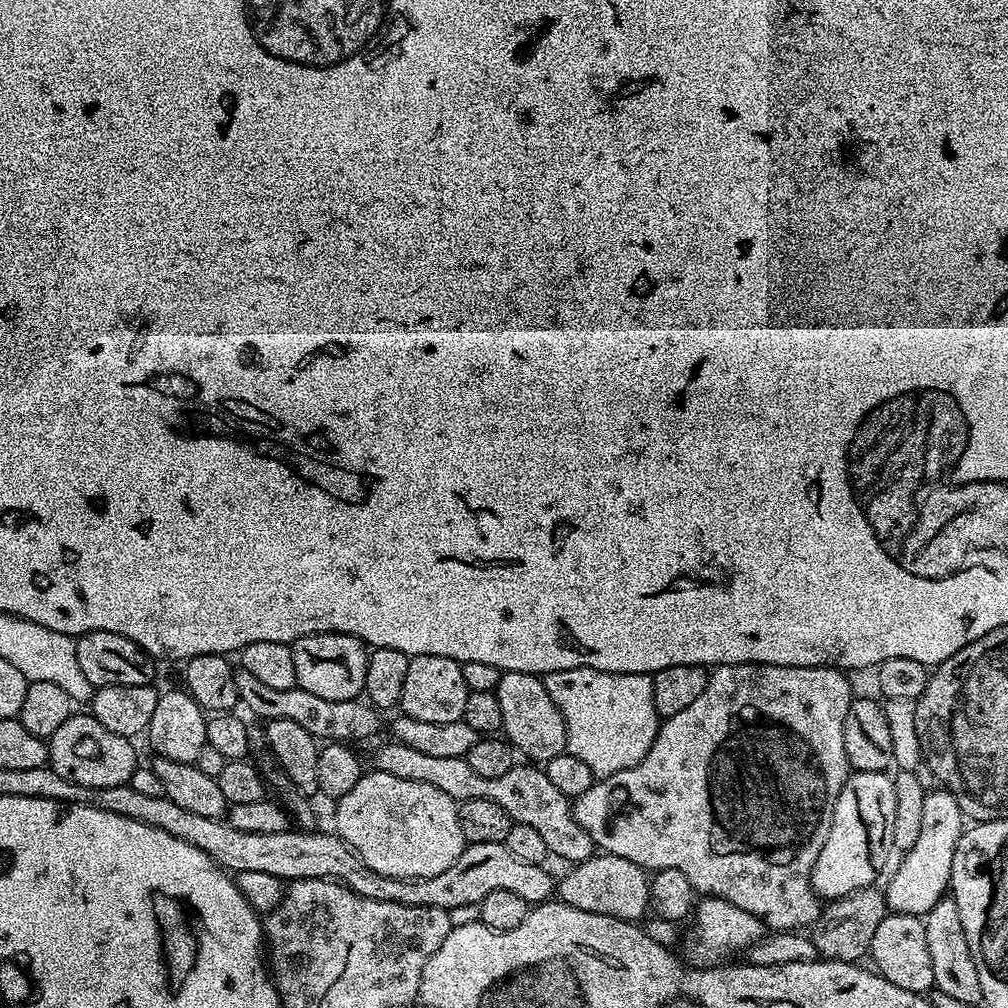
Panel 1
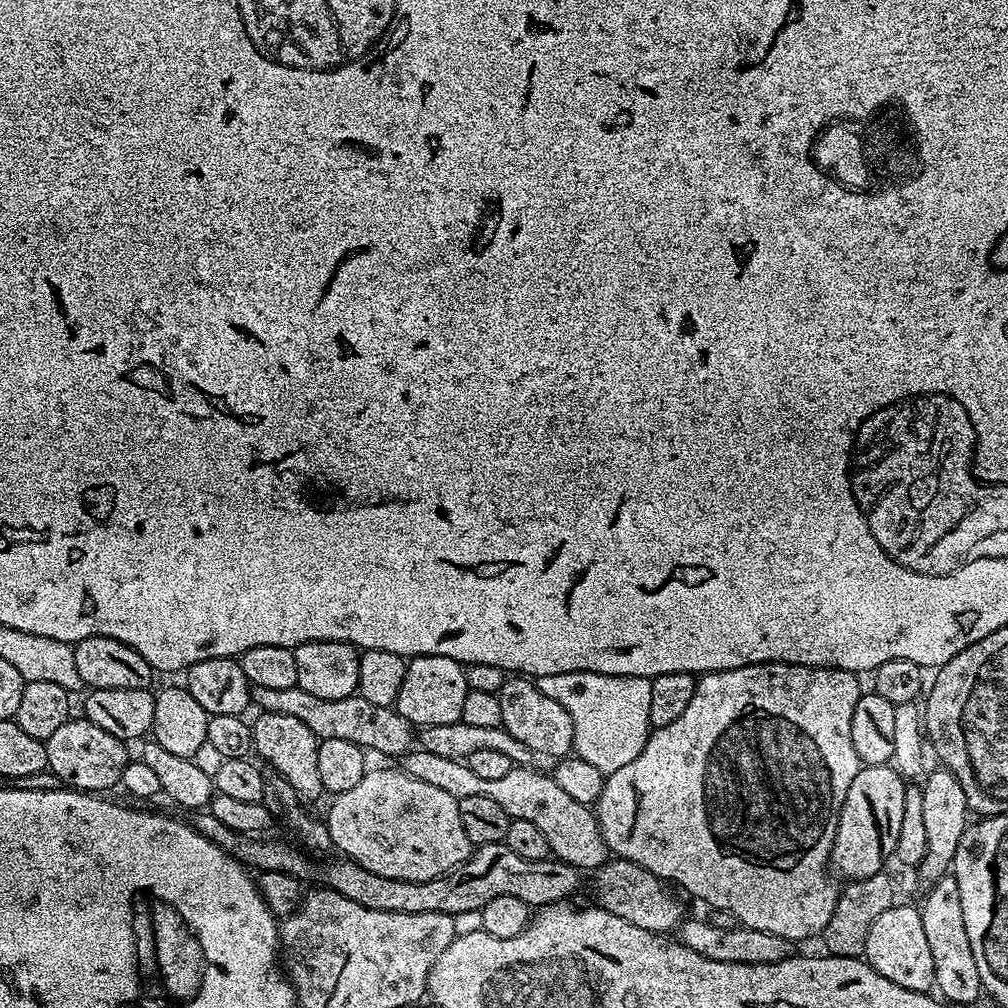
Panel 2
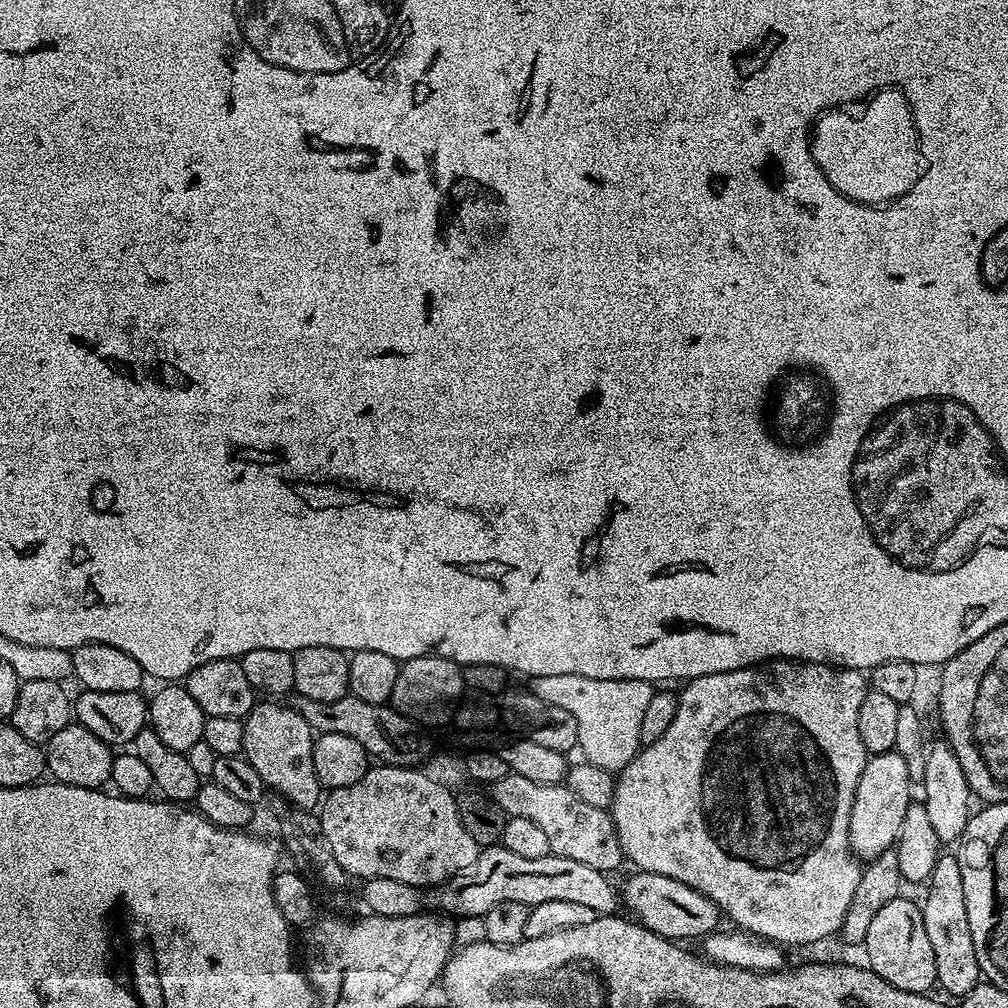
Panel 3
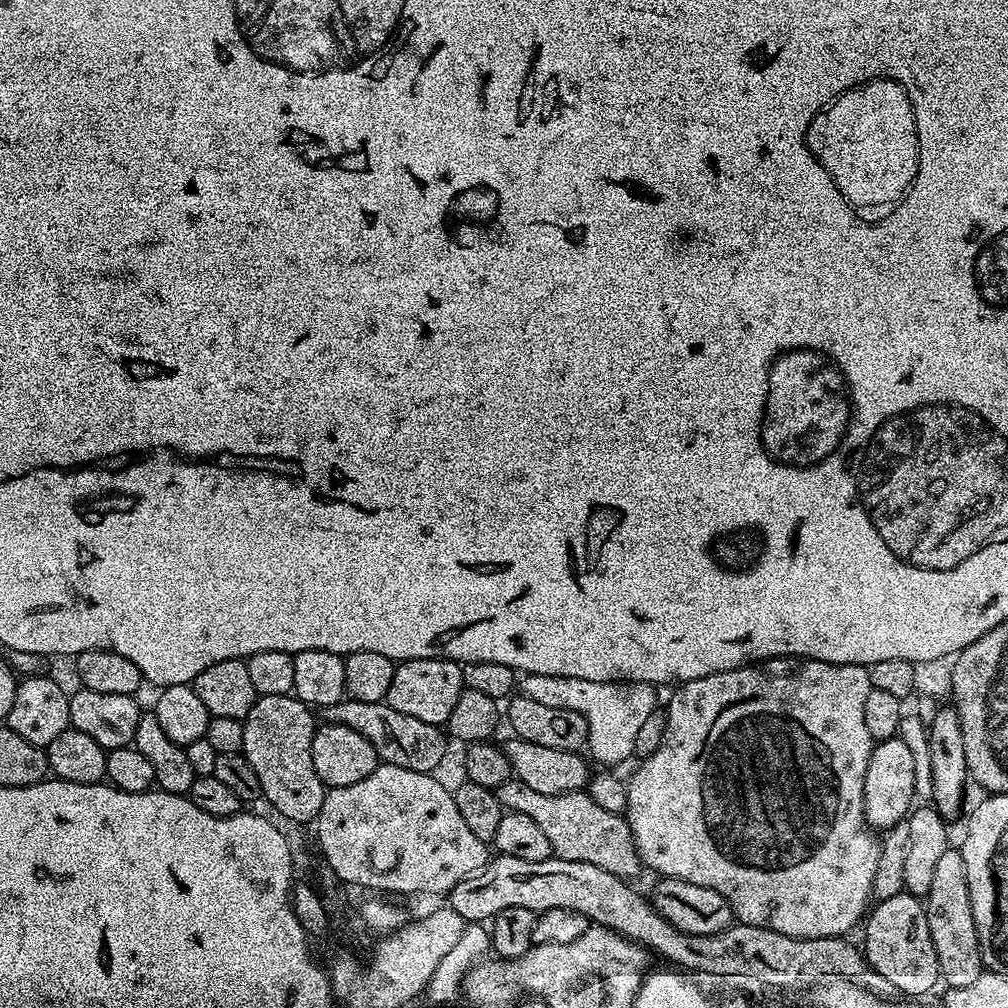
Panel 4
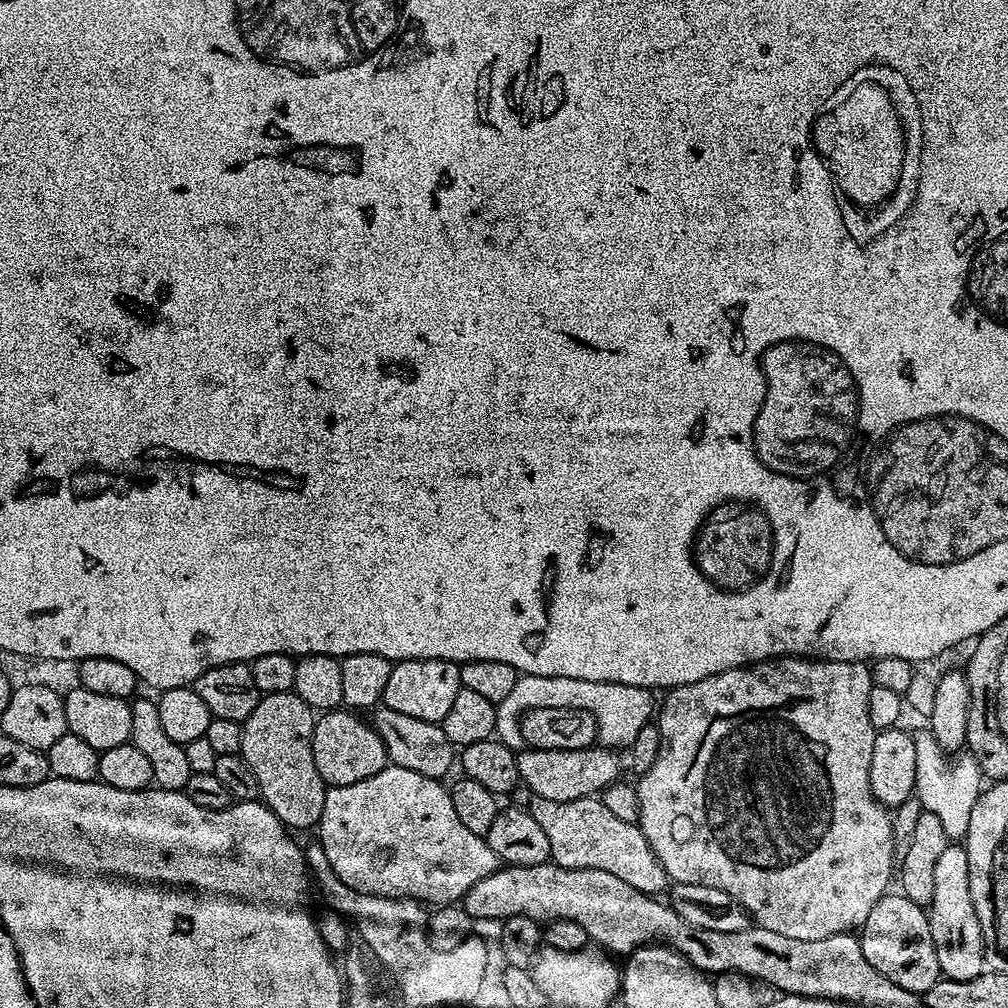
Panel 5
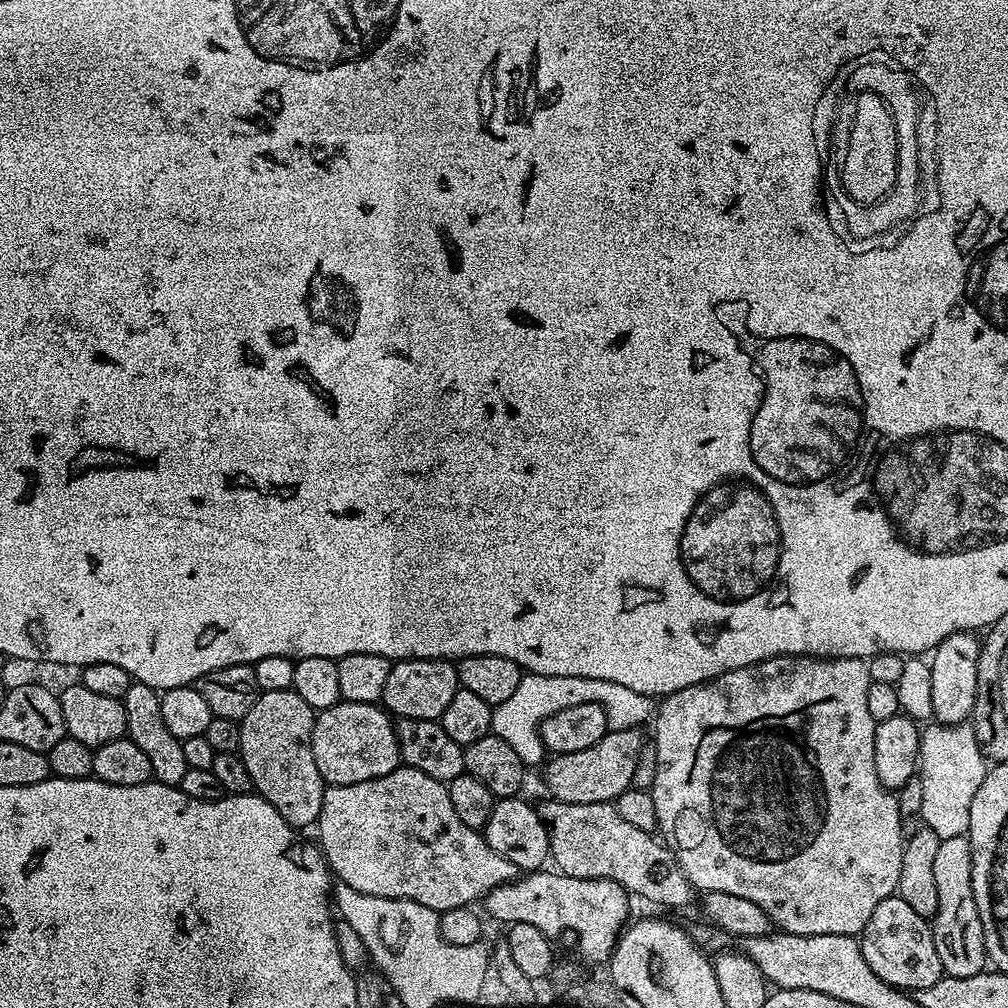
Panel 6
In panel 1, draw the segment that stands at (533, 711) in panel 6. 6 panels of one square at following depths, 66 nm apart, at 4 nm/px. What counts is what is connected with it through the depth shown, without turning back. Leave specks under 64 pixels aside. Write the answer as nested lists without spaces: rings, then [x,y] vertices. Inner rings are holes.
[[[571,668],[549,672],[543,682],[566,722],[566,751],[582,758],[596,777],[607,778],[634,767],[656,741],[658,717],[651,675]]]

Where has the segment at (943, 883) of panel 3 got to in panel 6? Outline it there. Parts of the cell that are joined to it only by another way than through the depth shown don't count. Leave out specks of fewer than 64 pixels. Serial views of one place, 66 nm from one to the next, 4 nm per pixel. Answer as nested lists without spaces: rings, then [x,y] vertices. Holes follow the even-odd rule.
[[[967,835],[958,838],[941,840],[934,857],[934,882],[938,886],[938,910],[931,917],[934,950],[938,950],[938,962],[944,967],[945,976],[954,978],[970,978],[974,974],[985,971],[988,951],[982,930],[982,918],[978,918],[978,902],[974,902],[974,862],[972,847]]]

